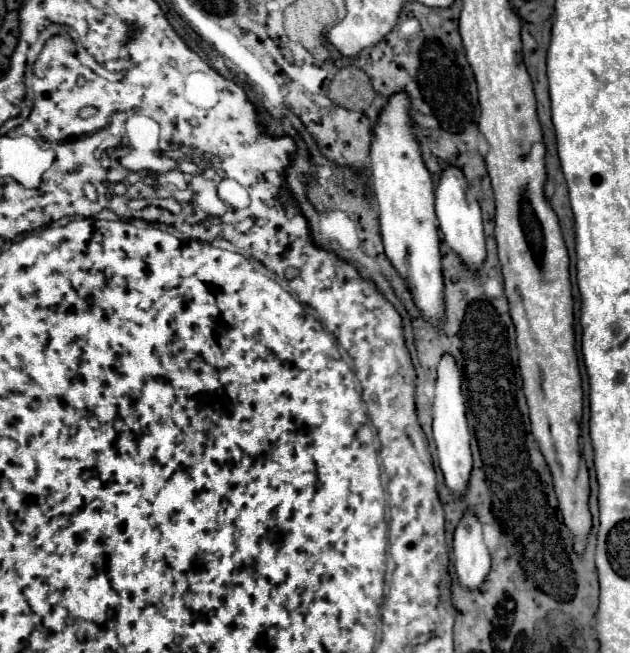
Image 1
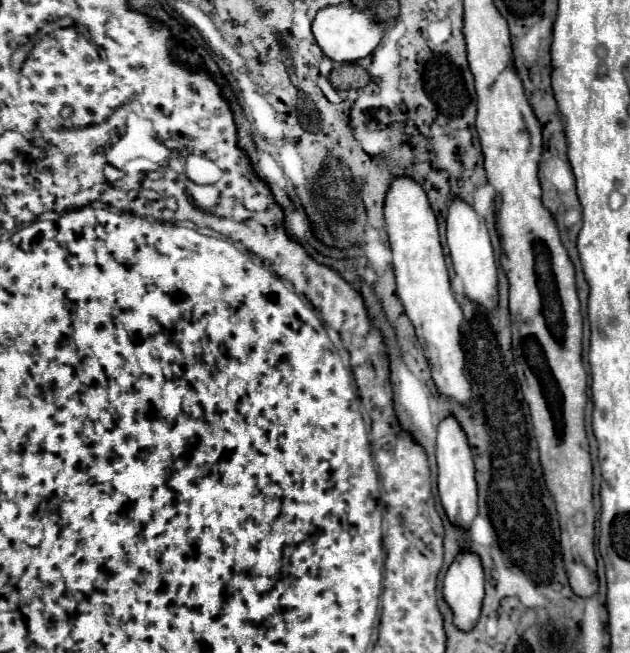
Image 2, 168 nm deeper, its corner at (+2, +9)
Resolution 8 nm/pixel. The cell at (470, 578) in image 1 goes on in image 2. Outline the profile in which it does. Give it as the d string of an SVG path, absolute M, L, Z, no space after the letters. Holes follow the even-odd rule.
M460 553L444 577L444 599L454 611L458 629L472 629L484 599L484 567L480 555Z

